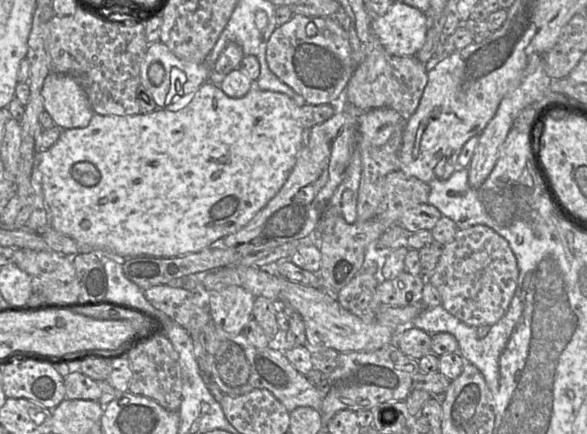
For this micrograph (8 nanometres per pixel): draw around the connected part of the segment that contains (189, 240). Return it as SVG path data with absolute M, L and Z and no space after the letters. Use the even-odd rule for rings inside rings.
M209 80L200 86L187 106L177 111L156 109L148 114L127 116L94 113L87 127L62 130L58 140L39 155L38 177L49 211L49 225L72 238L79 252L111 253L123 258L169 258L198 252L217 239L238 231L279 192L304 146L305 134L299 120L299 106L287 95L252 86L243 97L232 98L221 90L220 85Z

